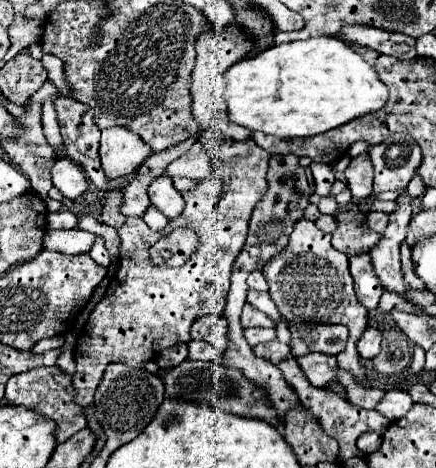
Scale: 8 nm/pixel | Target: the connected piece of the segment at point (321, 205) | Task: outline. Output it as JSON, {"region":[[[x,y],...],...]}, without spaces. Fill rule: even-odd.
{"region":[[[313,194],[311,196],[311,202],[313,204],[317,204],[317,208],[321,210],[321,214],[337,214],[337,210],[339,210],[339,204],[335,202],[335,198],[323,198],[323,196],[317,196],[317,194]]]}

